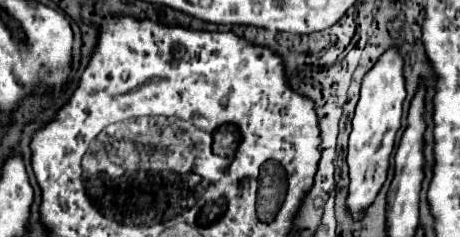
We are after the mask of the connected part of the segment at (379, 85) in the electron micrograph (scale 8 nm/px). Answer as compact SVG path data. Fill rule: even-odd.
M393 45L379 57L373 69L369 69L367 75L363 77L361 99L355 109L353 131L349 135L347 165L349 165L351 183L349 183L347 207L355 219L359 219L361 211L373 203L381 185L385 183L389 157L395 145L395 135L401 127L399 121L401 121L405 97L407 91L405 91L405 77L403 77L403 55L399 51L399 45Z

